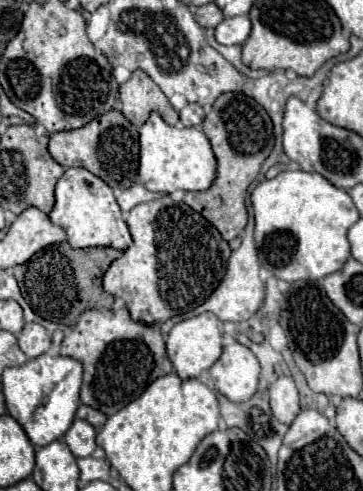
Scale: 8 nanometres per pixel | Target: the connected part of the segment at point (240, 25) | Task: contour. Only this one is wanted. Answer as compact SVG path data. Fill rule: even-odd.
M232 16L224 18L216 26L216 40L220 44L232 46L232 44L244 44L244 40L250 36L250 18L248 16Z

